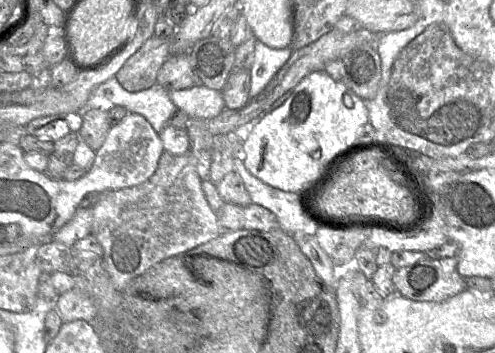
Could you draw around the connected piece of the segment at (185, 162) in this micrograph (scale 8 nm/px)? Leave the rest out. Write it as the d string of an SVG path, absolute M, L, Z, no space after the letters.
M191 152L173 156L168 165L158 167L154 175L142 184L102 192L92 207L92 214L90 234L103 247L104 268L114 287L122 292L134 278L155 264L207 243L220 235L217 215L204 194L202 180Z

